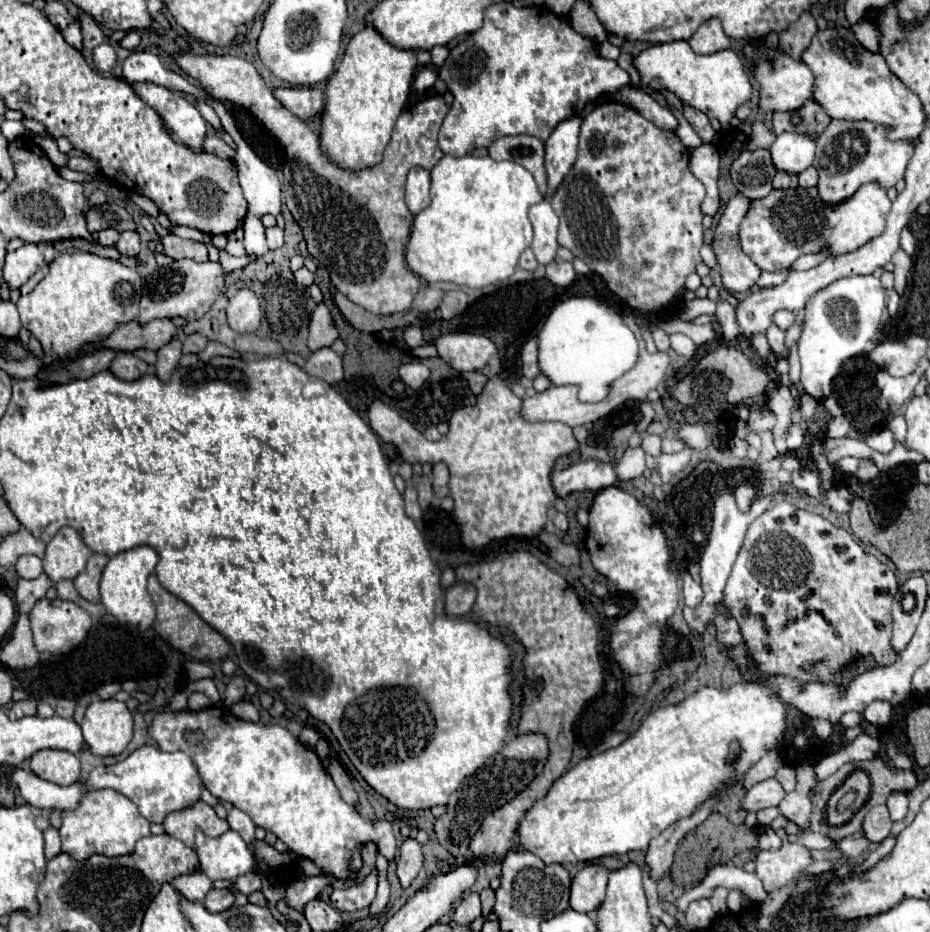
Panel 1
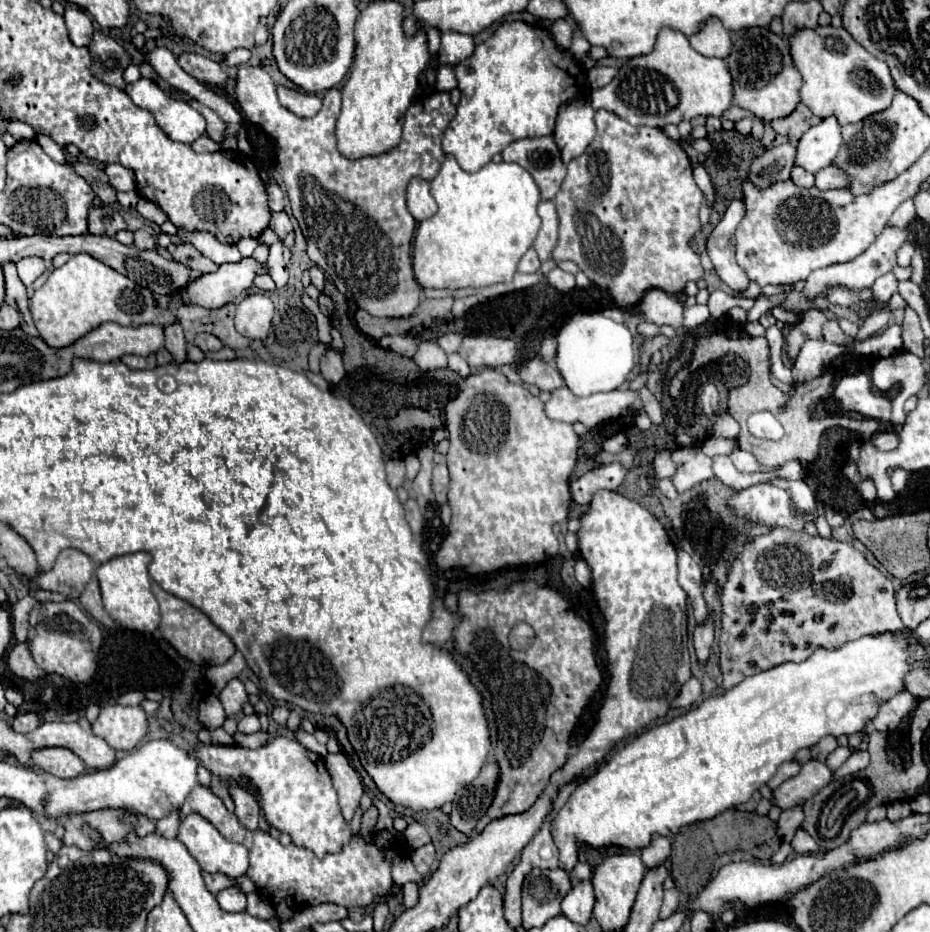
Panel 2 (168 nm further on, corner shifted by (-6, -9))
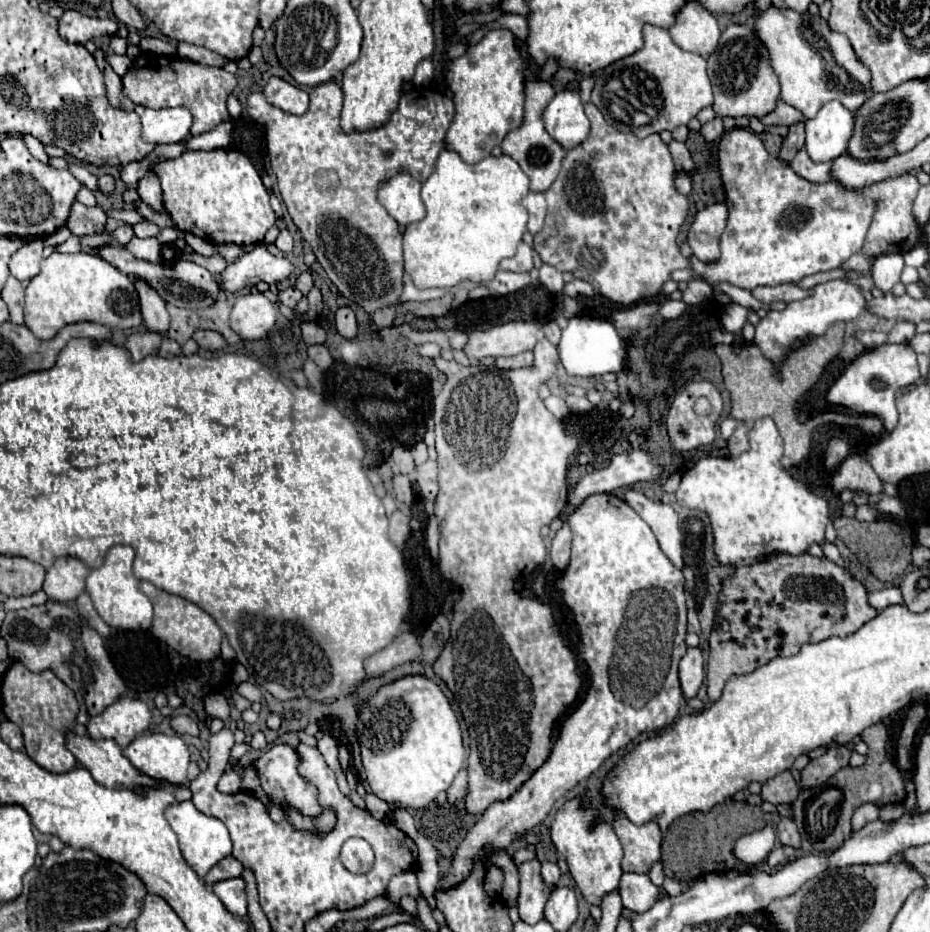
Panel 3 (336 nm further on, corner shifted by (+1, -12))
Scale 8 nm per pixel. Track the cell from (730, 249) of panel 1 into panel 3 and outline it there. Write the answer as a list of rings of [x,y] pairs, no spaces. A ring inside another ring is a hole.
[[[709,204],[699,210],[693,218],[687,244],[693,254],[703,262],[713,262],[719,256],[719,238],[727,222],[727,206],[725,204]]]

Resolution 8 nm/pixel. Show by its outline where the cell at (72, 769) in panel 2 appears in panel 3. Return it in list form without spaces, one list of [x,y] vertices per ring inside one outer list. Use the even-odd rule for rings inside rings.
[[[15,660],[3,674],[1,684],[1,702],[3,714],[19,724],[25,740],[25,752],[33,758],[41,768],[49,772],[69,772],[77,766],[75,756],[67,750],[65,738],[75,726],[75,718],[79,714],[79,704],[75,692],[65,686],[51,670],[31,672],[23,662]]]

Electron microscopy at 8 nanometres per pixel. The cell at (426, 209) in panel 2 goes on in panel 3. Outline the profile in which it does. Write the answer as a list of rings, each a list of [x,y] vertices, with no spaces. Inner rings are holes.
[[[401,170],[381,182],[377,190],[377,200],[403,228],[411,222],[419,222],[425,218],[425,204],[419,192],[421,182],[417,182],[409,172]]]

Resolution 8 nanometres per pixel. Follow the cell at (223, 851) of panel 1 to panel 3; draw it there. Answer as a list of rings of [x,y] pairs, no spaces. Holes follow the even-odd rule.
[[[191,800],[169,804],[165,810],[165,818],[167,818],[171,830],[179,838],[179,848],[183,852],[185,862],[197,872],[199,878],[203,878],[213,868],[213,864],[217,864],[221,858],[231,854],[231,838],[229,838],[227,826],[219,818],[207,816],[201,810],[197,810]]]

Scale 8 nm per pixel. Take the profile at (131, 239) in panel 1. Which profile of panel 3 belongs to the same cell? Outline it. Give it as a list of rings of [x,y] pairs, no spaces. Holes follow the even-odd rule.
[[[141,220],[139,224],[133,226],[133,230],[135,230],[135,236],[139,236],[139,238],[149,238],[149,236],[157,236],[159,234],[159,226],[149,222],[149,220]]]

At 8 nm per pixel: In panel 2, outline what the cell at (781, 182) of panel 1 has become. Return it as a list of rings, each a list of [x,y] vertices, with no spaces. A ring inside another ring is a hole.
[[[792,167],[792,183],[798,187],[812,187],[814,185],[814,175],[800,169],[800,167]]]

